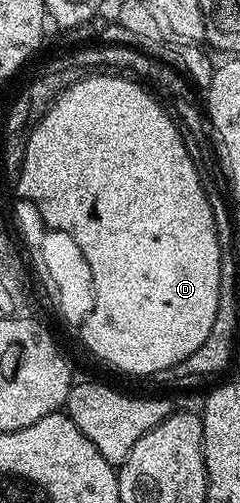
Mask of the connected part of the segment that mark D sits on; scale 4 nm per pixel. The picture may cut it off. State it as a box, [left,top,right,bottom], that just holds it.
[16,74,224,376]

